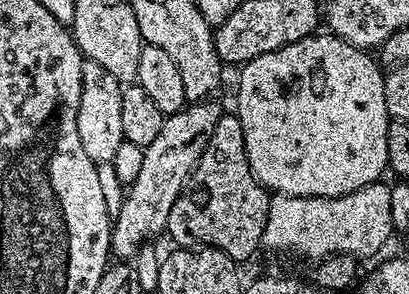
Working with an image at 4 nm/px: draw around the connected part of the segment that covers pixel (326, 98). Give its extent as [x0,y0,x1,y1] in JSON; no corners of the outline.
[236,33,392,199]

